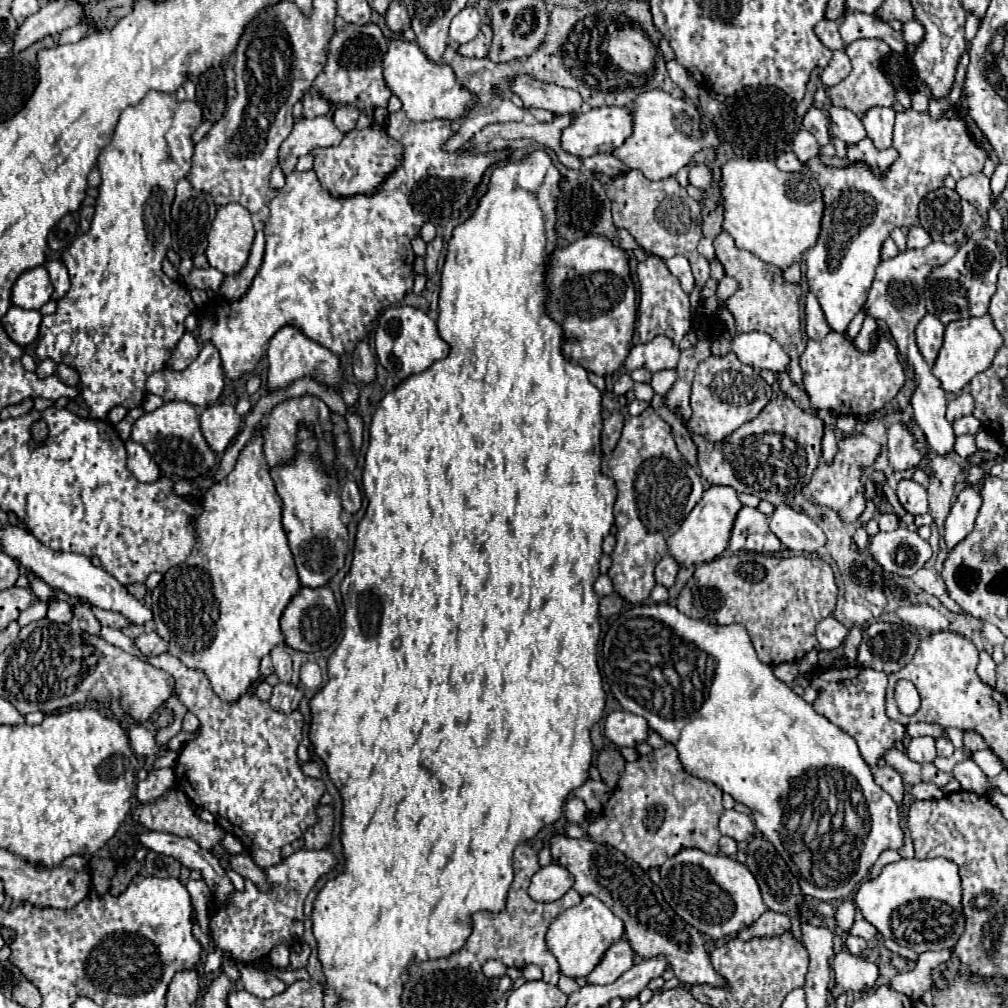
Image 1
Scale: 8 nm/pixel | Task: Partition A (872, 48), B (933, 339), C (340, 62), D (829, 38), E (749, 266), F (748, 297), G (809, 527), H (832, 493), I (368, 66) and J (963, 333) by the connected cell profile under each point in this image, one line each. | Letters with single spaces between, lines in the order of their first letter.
A
B
C I
D
E F
G
H
J

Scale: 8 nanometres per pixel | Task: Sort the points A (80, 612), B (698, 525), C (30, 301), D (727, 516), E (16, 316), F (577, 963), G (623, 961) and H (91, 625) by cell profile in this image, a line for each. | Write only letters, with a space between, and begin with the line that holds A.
A H
B D
C
E
F
G

